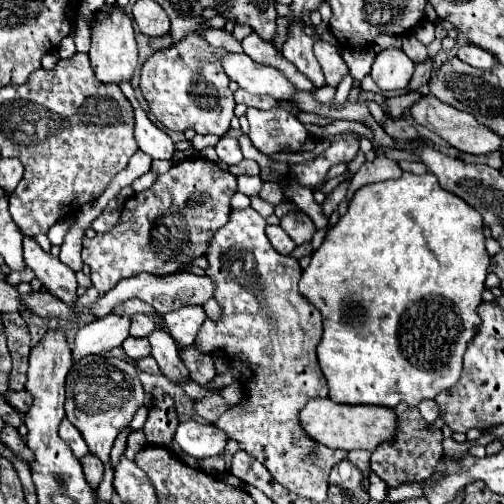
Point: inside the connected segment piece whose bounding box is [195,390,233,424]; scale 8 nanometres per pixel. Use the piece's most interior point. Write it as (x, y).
(209, 409)

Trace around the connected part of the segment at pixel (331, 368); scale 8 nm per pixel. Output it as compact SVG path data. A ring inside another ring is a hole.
M403 172L397 180L393 178L393 180L385 180L377 184L367 184L353 196L353 200L349 202L347 214L343 214L339 222L327 230L327 236L321 248L311 254L311 264L303 270L303 276L299 282L299 292L307 296L315 304L315 308L321 310L323 314L323 336L317 346L317 358L329 386L329 398L333 402L375 404L375 406L385 406L385 408L395 408L399 402L417 406L423 398L433 398L441 390L451 388L459 380L461 370L463 370L463 354L481 324L477 306L483 300L483 292L487 290L485 278L491 266L489 264L491 256L487 254L487 248L485 248L483 230L485 230L483 216L479 216L479 212L471 204L463 202L459 196L441 188L435 174L431 172L425 172L425 174Z

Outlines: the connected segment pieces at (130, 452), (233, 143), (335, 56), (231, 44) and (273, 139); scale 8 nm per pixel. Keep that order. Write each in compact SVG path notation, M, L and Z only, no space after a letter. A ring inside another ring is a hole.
M143 430L131 432L129 434L129 440L127 440L127 448L125 448L125 458L135 460L135 454L139 454L139 450L143 450L145 446L147 446L147 440L145 440Z
M223 136L223 138L217 142L215 152L217 152L219 160L225 162L225 164L229 164L229 166L231 166L231 164L237 164L237 162L243 160L239 142L237 142L237 138L233 138L233 136Z
M317 40L315 42L315 56L319 58L319 64L325 72L325 80L329 86L337 86L341 78L349 72L347 64L343 62L339 48L327 40Z
M203 28L203 30L199 32L199 36L201 36L203 40L207 40L211 46L223 48L223 50L227 50L227 52L239 52L239 50L243 50L243 48L241 48L241 42L235 40L233 34L227 32L225 28Z
M275 106L267 112L249 108L247 110L249 120L249 138L263 154L281 152L283 148L291 148L293 152L299 152L303 142L307 140L305 126L293 116L291 112Z

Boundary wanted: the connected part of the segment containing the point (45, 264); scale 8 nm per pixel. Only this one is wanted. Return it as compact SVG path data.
M23 238L25 264L35 272L35 276L43 282L43 286L63 302L77 300L77 280L75 272L65 266L57 256L45 252L35 238Z

